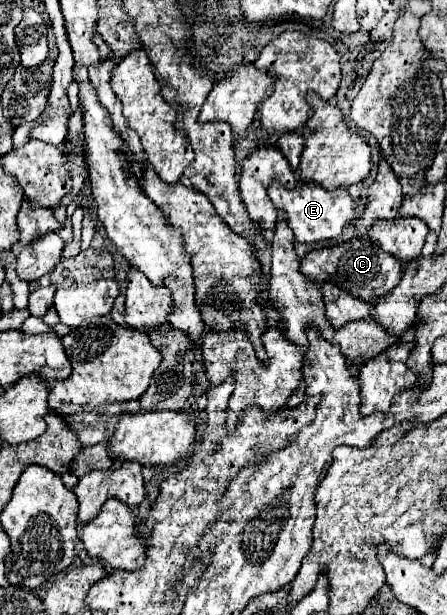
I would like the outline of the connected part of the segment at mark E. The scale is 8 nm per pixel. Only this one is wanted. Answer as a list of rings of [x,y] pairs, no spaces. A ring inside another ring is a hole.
[[[272,184],[268,188],[268,196],[278,210],[286,212],[286,216],[288,216],[286,222],[292,228],[296,242],[302,242],[302,244],[336,238],[336,236],[340,236],[342,228],[354,218],[354,202],[346,188],[328,192],[318,184],[298,184],[296,188],[286,190],[278,184]]]

